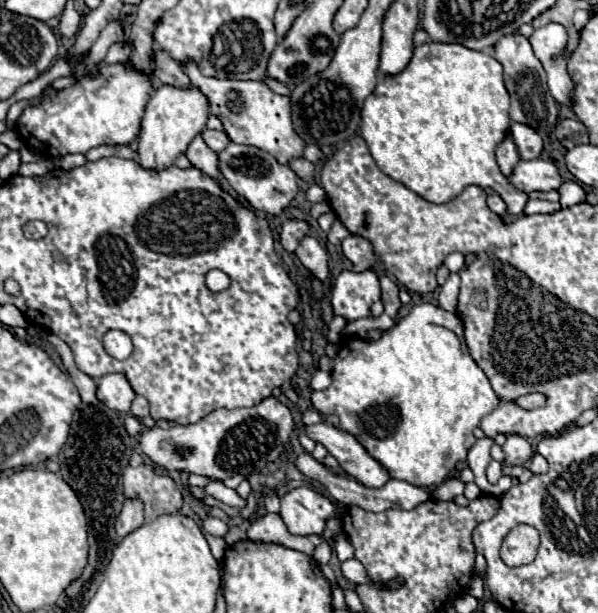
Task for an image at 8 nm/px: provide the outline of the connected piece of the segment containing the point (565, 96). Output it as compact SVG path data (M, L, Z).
M547 24L537 28L529 42L533 46L535 56L541 60L547 72L547 84L551 96L561 106L573 106L575 102L575 82L567 72L567 32L561 24Z

